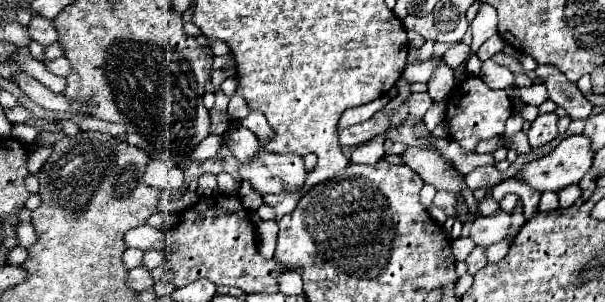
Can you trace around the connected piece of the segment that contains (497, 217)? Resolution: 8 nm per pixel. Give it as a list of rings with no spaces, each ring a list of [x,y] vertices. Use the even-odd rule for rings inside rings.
[[[496,212],[494,216],[478,216],[472,224],[472,240],[476,246],[490,246],[506,238],[510,228],[510,214]]]

